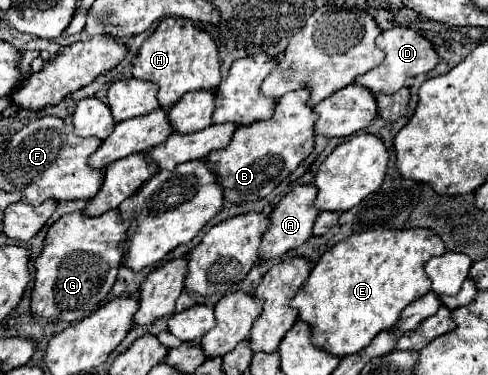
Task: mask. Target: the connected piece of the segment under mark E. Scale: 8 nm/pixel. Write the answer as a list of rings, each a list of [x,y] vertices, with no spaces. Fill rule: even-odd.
[[[376,228],[354,234],[316,262],[290,304],[298,310],[298,320],[310,326],[314,346],[340,358],[356,354],[378,332],[392,328],[410,302],[430,292],[424,264],[440,254],[444,254],[442,242],[426,228]]]

